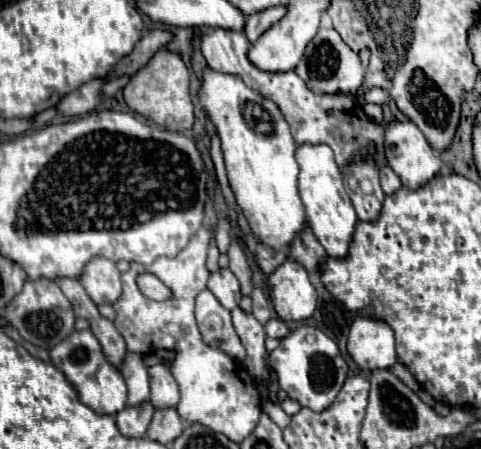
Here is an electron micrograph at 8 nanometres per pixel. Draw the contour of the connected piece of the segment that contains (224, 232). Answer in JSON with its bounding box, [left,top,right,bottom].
[216,217,232,253]

